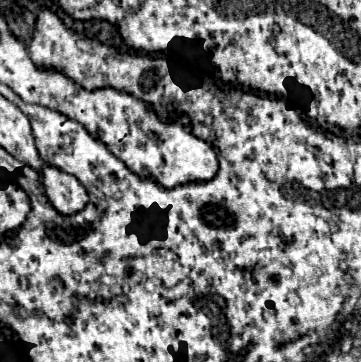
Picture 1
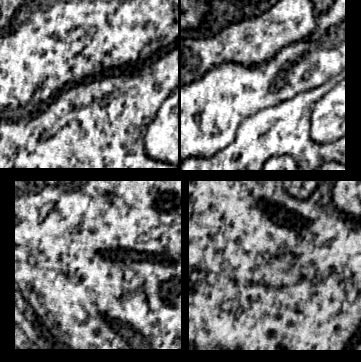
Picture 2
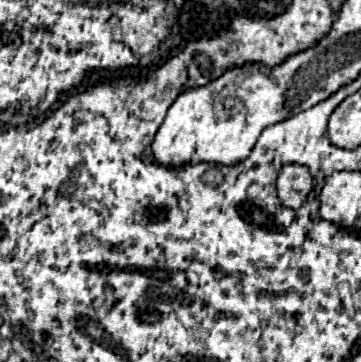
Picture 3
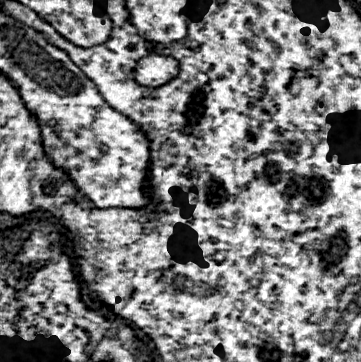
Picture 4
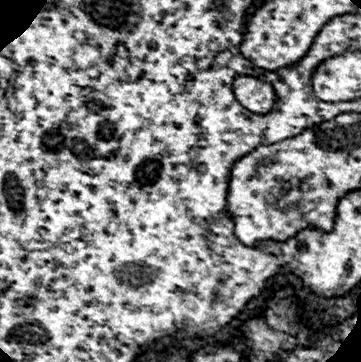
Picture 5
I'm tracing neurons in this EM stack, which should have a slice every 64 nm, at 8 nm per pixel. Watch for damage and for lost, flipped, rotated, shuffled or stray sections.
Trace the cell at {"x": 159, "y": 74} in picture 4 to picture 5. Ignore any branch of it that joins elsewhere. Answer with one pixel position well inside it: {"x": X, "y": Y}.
{"x": 256, "y": 96}

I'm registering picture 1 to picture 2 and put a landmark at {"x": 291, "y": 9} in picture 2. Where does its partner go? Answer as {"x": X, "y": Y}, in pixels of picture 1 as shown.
{"x": 52, "y": 21}

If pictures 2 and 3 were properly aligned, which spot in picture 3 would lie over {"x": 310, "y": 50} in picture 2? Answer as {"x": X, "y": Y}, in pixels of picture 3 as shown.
{"x": 327, "y": 62}

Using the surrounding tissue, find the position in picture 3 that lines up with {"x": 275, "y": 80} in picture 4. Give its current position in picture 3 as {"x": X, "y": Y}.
{"x": 259, "y": 295}

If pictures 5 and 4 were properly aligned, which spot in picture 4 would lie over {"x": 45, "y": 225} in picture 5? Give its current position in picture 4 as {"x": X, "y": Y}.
{"x": 285, "y": 278}

